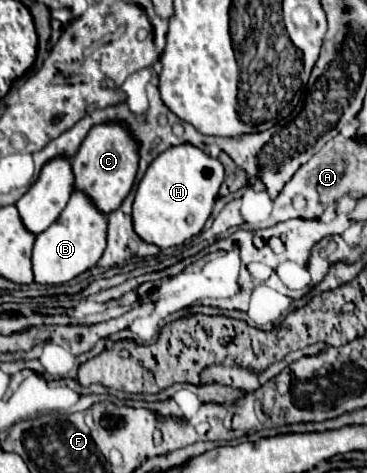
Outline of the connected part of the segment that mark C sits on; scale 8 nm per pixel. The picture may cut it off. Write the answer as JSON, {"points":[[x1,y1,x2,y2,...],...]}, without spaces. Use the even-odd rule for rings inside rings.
{"points":[[123,123,97,125,89,131,77,155,71,159,71,167,75,175,73,189,89,195,97,211,101,211,103,215,109,215,129,195,135,181,135,173,137,173,137,163,139,163,137,143,127,133,127,127]]}

